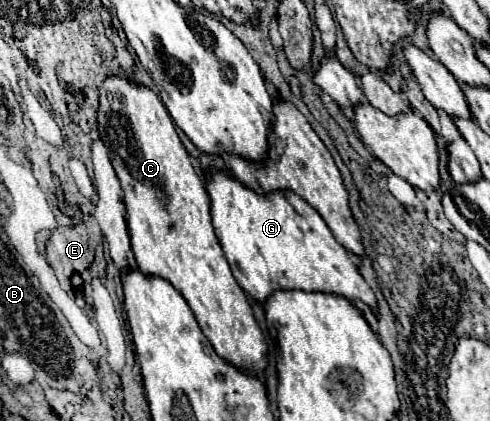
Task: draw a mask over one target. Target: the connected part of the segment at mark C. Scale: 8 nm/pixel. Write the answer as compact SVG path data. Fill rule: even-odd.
M124 76L106 78L100 90L98 130L126 194L126 220L138 270L144 276L168 280L184 296L200 330L222 360L254 376L264 372L266 340L214 234L210 196L160 98Z

